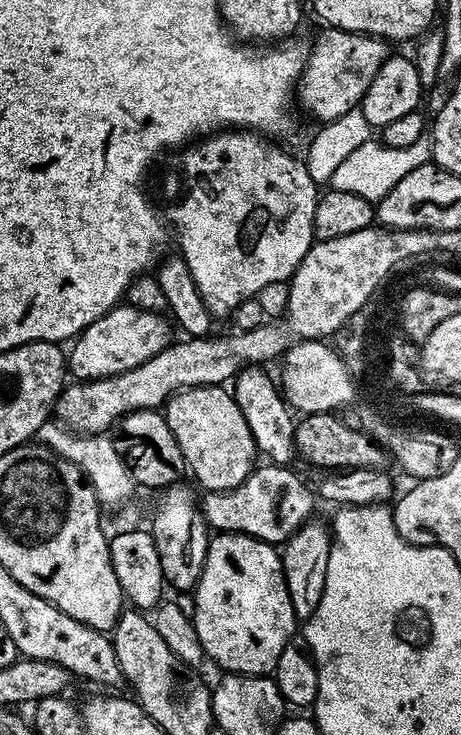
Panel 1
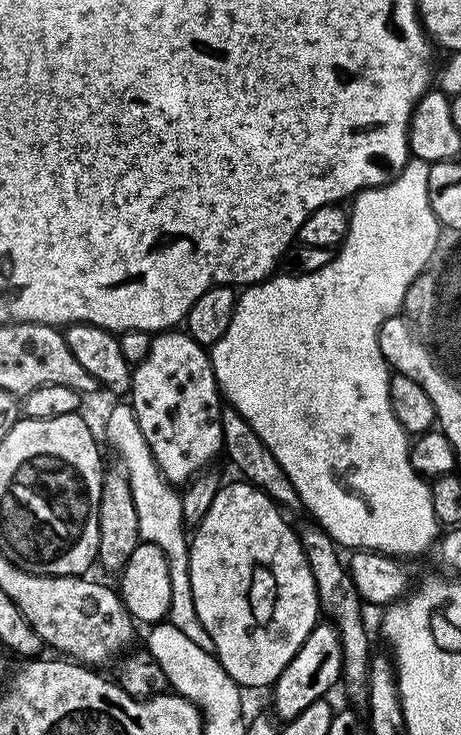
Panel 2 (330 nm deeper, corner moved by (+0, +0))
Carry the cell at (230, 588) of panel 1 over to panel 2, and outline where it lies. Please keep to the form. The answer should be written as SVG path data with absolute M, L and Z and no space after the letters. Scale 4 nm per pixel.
M247 482L235 483L220 487L206 518L191 533L190 590L194 590L194 610L206 626L206 634L214 638L214 655L226 674L245 689L267 689L276 683L321 619L320 599L297 529L284 521L285 513L262 489Z

